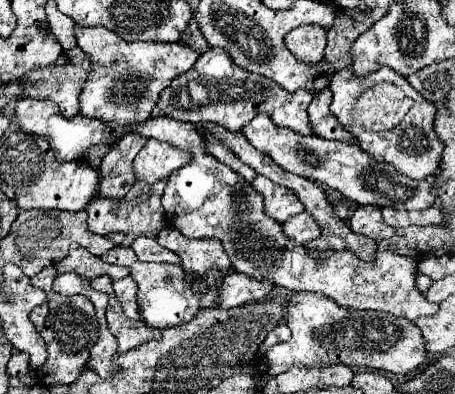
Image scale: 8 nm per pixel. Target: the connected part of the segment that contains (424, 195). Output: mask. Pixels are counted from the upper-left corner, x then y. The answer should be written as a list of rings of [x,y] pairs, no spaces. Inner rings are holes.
[[[256,115],[248,125],[242,127],[242,133],[254,149],[272,157],[274,163],[278,167],[282,167],[284,171],[324,183],[330,189],[340,191],[344,197],[348,197],[360,205],[374,205],[376,203],[378,207],[428,209],[434,203],[432,201],[434,195],[430,193],[430,187],[436,179],[434,175],[424,181],[408,179],[406,175],[396,173],[396,169],[392,165],[372,161],[372,157],[368,157],[356,143],[330,141],[330,139],[324,139],[318,135],[304,137],[300,133],[294,133],[292,129],[274,125],[270,115]],[[364,171],[368,171],[368,173],[364,173]]]

